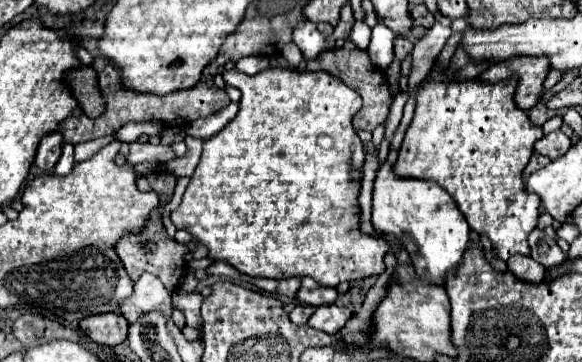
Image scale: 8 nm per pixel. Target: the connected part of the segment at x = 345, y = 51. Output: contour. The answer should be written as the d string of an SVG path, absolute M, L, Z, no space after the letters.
M346 41L346 45L342 49L324 51L320 57L308 61L308 69L310 71L326 71L326 73L342 79L346 85L350 85L352 89L356 89L360 93L364 105L362 105L362 109L354 117L354 127L356 129L374 131L380 123L386 121L388 109L390 109L390 103L392 103L392 95L390 95L390 89L388 89L388 83L386 83L382 71L376 69L376 65L372 65L372 61L370 61L366 51L362 51L354 43Z

